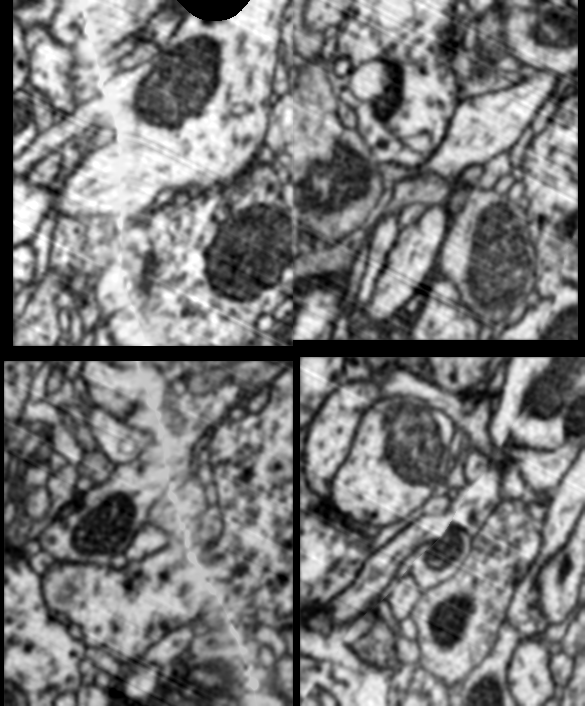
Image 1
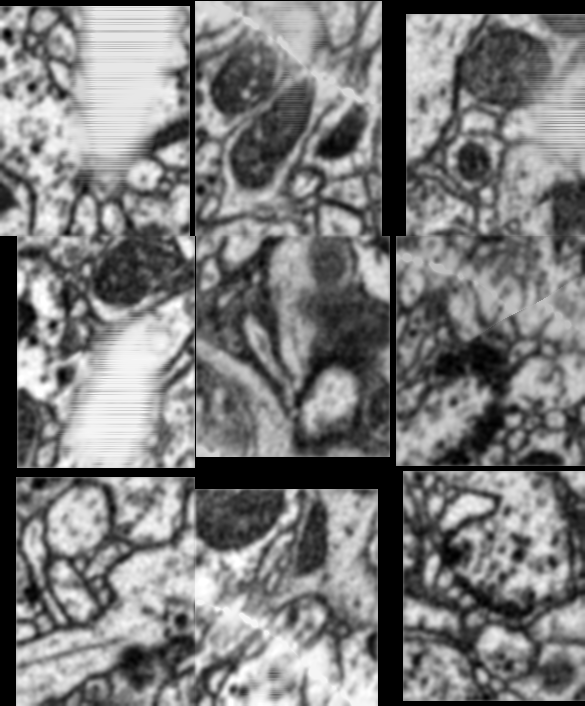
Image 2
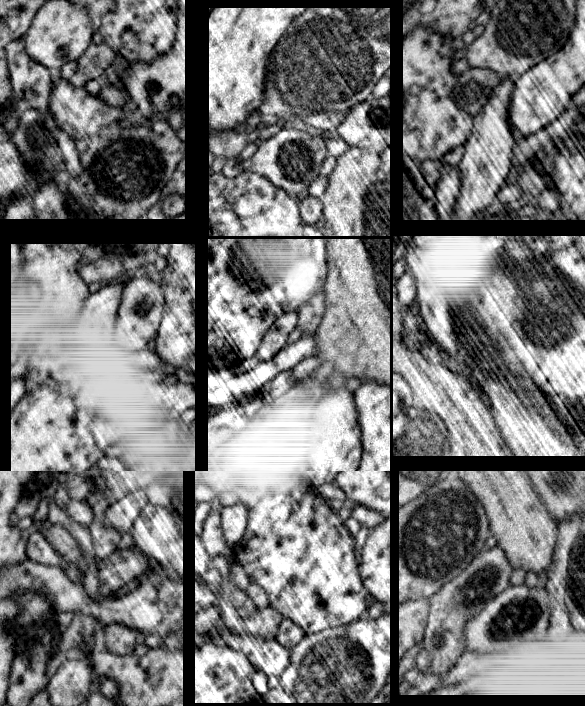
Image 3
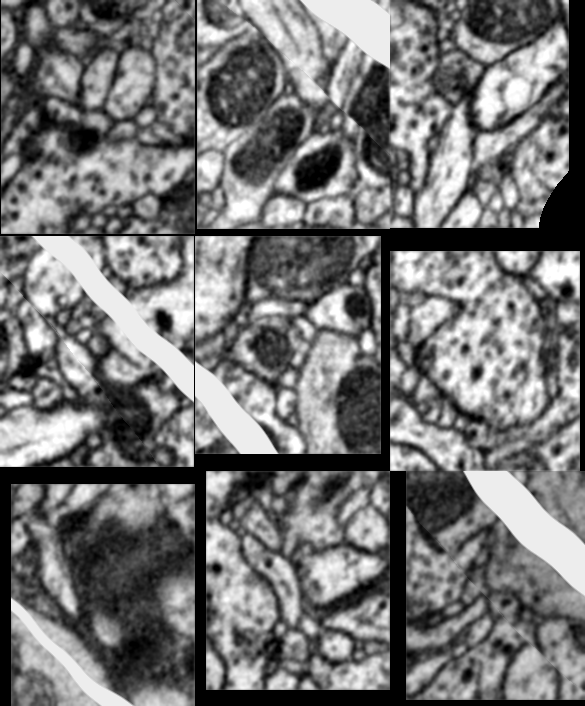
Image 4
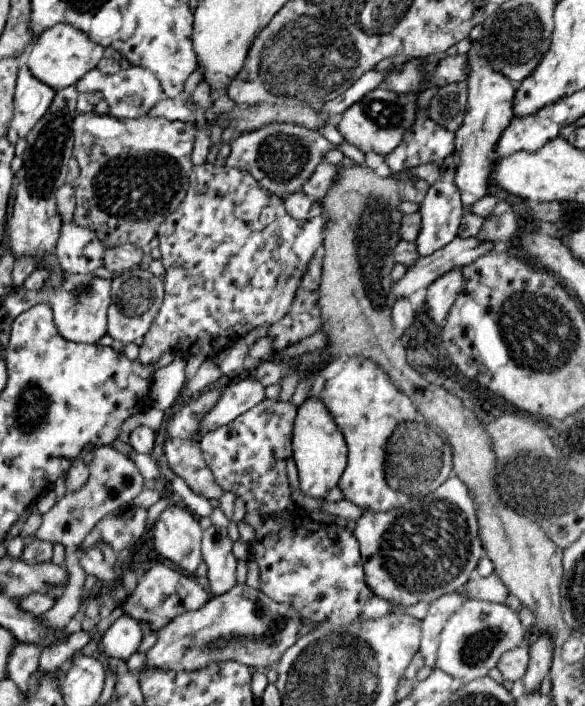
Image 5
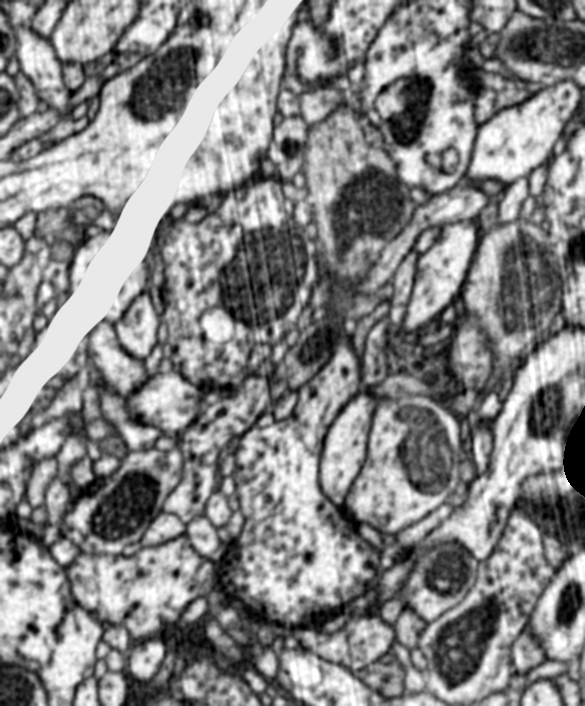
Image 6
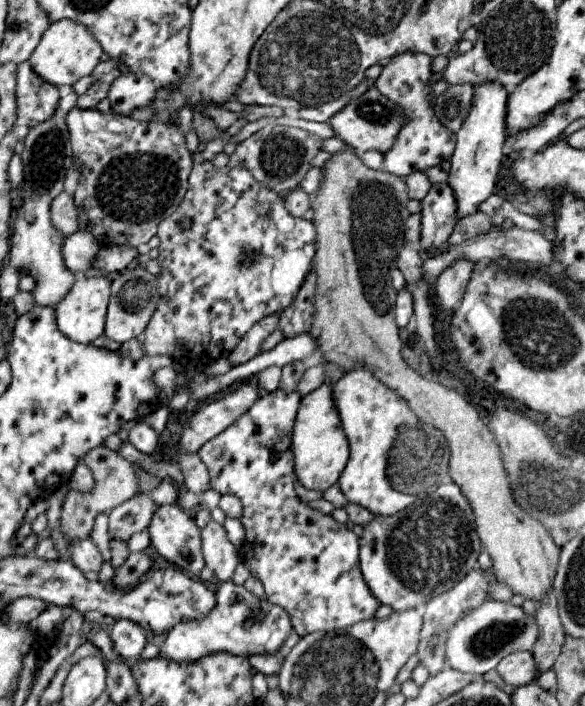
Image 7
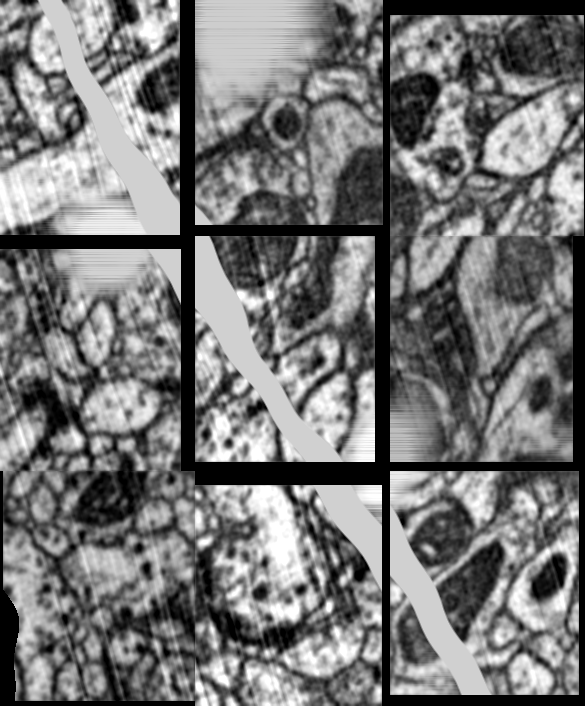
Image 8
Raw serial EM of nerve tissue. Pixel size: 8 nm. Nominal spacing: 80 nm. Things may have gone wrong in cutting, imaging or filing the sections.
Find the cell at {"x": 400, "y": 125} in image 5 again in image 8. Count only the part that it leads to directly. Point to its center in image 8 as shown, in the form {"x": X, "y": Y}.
{"x": 320, "y": 83}

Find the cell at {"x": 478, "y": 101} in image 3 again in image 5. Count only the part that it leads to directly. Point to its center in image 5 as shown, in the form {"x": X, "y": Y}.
{"x": 448, "y": 107}

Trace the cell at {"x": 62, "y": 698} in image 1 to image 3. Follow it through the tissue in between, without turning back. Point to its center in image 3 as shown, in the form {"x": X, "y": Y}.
{"x": 70, "y": 684}

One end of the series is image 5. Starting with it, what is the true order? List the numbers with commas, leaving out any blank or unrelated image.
5, 7, 3, 4, 2, 8, 6, 1

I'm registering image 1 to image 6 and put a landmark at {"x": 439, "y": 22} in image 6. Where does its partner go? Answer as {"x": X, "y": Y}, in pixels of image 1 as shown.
{"x": 416, "y": 3}

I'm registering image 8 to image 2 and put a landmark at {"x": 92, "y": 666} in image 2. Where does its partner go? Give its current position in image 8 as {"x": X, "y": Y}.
{"x": 67, "y": 191}

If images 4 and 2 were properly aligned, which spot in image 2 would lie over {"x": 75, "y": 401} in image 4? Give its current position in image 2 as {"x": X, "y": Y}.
{"x": 72, "y": 635}

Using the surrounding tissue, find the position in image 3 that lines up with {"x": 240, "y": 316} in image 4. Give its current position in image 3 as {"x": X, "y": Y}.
{"x": 263, "y": 124}

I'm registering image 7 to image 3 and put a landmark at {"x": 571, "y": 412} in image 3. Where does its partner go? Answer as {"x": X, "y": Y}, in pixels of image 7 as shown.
{"x": 568, "y": 427}

